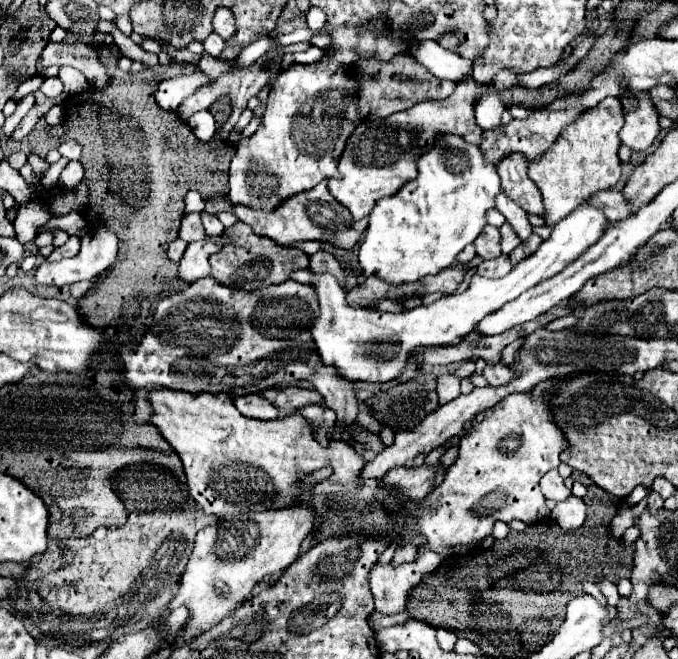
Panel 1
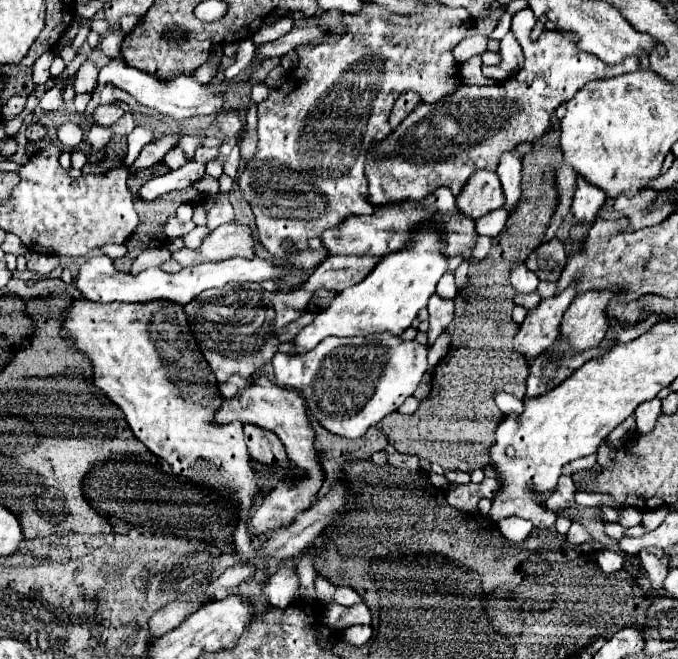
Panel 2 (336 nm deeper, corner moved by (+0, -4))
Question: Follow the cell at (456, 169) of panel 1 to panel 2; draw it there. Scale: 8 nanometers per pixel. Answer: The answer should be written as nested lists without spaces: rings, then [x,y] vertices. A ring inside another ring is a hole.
[[[438,212],[432,220],[420,222],[410,232],[410,240],[402,250],[386,254],[364,280],[338,292],[330,306],[324,308],[314,318],[314,322],[294,338],[296,348],[292,352],[308,352],[328,336],[366,336],[374,332],[402,334],[418,316],[418,312],[426,308],[430,296],[436,292],[438,280],[448,270],[448,256],[442,252],[442,248],[446,248],[446,232],[442,228],[440,216],[442,214]]]

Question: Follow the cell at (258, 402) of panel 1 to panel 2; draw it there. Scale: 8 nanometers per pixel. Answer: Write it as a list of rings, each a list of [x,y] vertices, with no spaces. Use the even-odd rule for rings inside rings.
[[[244,424],[244,436],[252,460],[282,468],[290,466],[284,444],[272,432],[266,432],[264,428],[258,428],[254,424]]]

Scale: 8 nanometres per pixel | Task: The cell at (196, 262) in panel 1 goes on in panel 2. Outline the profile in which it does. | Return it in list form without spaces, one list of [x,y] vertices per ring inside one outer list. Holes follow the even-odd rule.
[[[230,222],[230,224],[222,224],[218,226],[204,242],[200,248],[196,250],[188,250],[188,248],[180,248],[176,252],[172,252],[172,258],[176,262],[180,262],[184,268],[192,268],[198,266],[202,262],[222,262],[228,258],[250,258],[254,256],[254,240],[250,236],[248,226],[242,226],[238,222]]]

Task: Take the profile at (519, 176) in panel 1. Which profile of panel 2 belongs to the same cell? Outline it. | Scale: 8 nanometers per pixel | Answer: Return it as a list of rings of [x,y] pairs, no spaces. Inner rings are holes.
[[[552,238],[538,248],[534,248],[526,260],[528,268],[538,274],[540,280],[558,280],[566,264],[564,244],[558,238]]]

